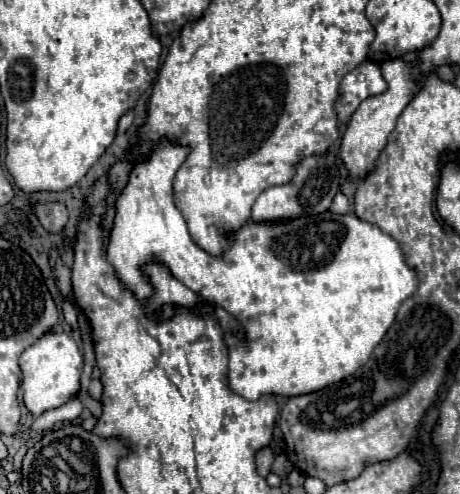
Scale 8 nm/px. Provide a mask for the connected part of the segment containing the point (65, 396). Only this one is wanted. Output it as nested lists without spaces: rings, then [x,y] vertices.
[[[47,332],[35,344],[31,344],[19,358],[23,372],[23,402],[27,410],[41,416],[47,410],[63,406],[71,396],[79,392],[79,378],[83,372],[83,356],[77,342],[65,332]]]

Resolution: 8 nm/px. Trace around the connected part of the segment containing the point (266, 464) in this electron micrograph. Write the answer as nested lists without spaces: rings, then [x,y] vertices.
[[[263,448],[263,450],[257,452],[257,458],[255,458],[255,462],[257,462],[257,472],[259,472],[263,478],[271,472],[273,460],[275,460],[275,458],[273,458],[271,448]]]

